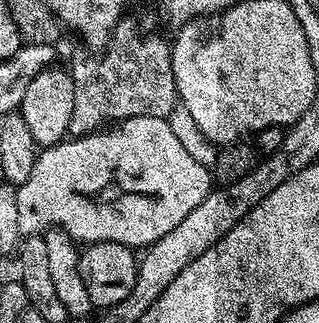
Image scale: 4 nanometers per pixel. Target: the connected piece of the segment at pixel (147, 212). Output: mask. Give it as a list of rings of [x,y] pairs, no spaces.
[[[131,116],[128,120],[113,123],[101,131],[92,133],[91,136],[65,138],[60,143],[43,149],[34,162],[34,170],[30,170],[30,178],[26,178],[26,182],[22,182],[16,188],[18,230],[21,237],[39,236],[48,230],[43,228],[48,228],[51,224],[58,224],[64,227],[61,229],[80,246],[97,244],[98,242],[122,242],[122,246],[127,248],[143,250],[148,245],[158,242],[158,238],[162,238],[164,234],[170,234],[170,230],[174,230],[174,226],[178,226],[178,222],[182,222],[182,218],[186,218],[186,214],[190,214],[190,210],[194,210],[194,206],[200,205],[202,198],[206,198],[208,193],[212,191],[214,176],[209,165],[207,168],[198,157],[192,156],[191,150],[184,145],[183,138],[168,123],[169,121],[162,116]]]

